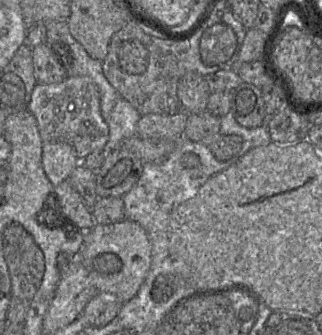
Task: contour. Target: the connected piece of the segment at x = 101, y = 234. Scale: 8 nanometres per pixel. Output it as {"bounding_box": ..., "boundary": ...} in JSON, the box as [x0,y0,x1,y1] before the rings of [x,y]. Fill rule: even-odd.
{"bounding_box":[79,218,152,303],"boundary":[[[126,218],[108,225],[96,223],[91,230],[86,231],[79,257],[97,293],[113,296],[125,303],[138,293],[147,277],[152,262],[152,248],[145,229]]]}

